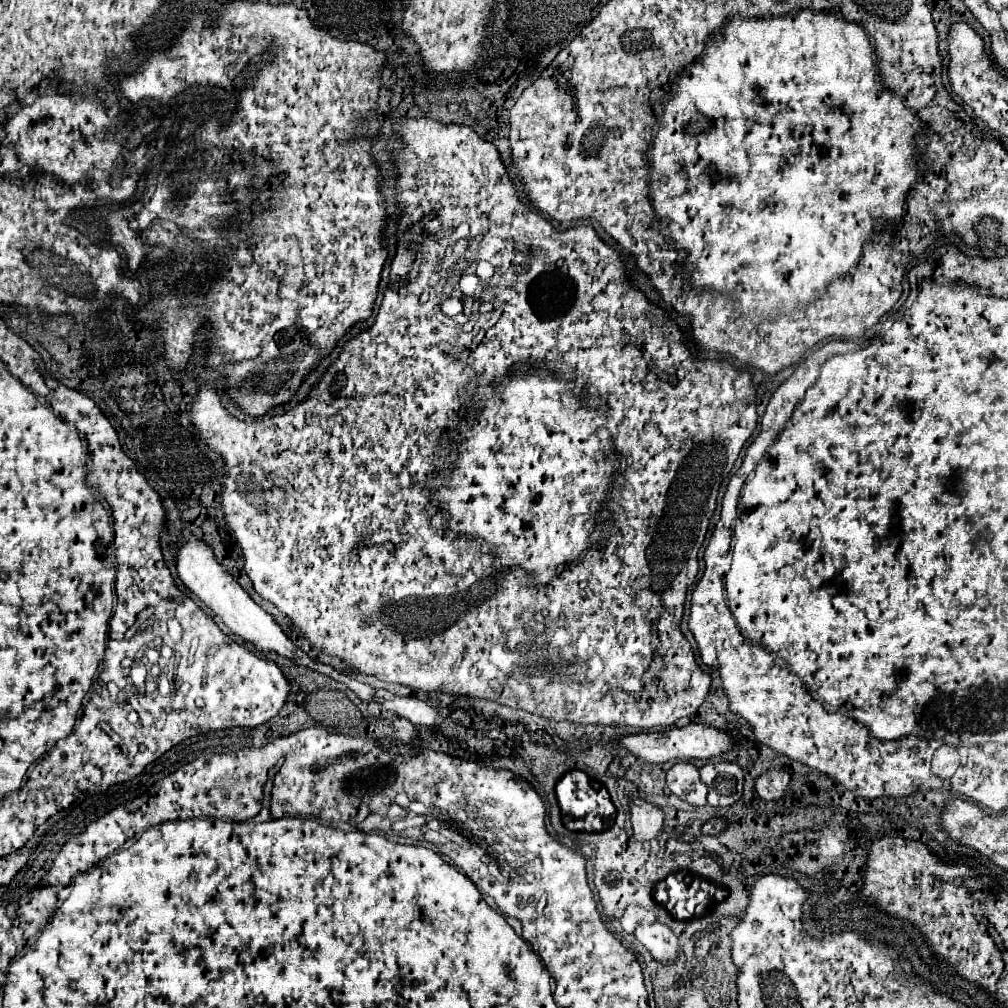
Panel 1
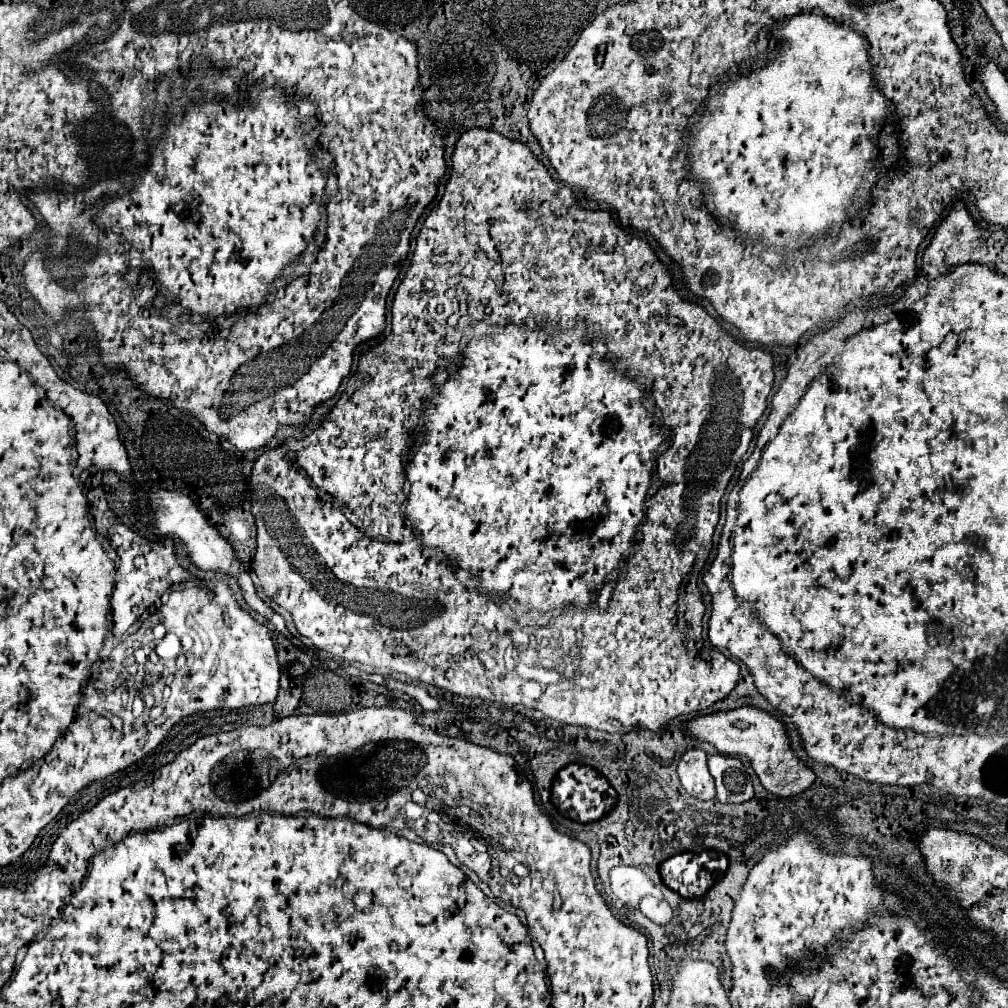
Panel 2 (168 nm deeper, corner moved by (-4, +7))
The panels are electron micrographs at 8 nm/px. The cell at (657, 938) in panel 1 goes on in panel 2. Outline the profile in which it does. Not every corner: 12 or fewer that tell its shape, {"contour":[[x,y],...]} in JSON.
{"contour":[[645,896],[639,902],[651,922],[669,924],[673,910],[665,900]]}

